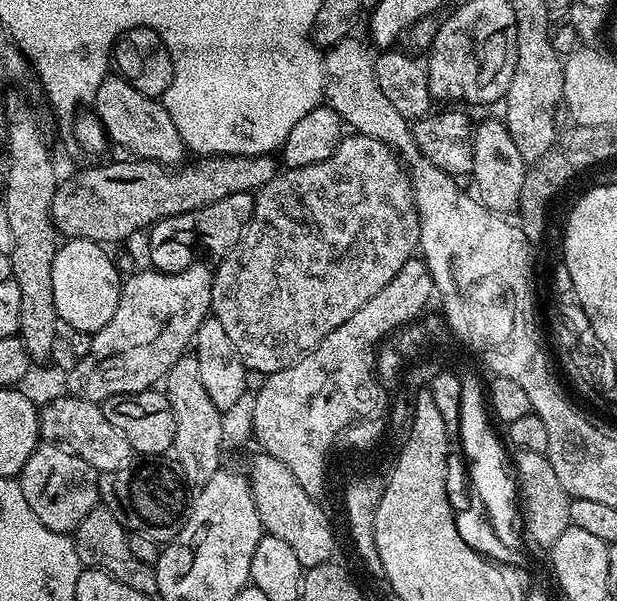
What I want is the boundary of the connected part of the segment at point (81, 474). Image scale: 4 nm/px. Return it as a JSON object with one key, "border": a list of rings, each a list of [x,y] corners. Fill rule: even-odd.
{"border":[[[44,441],[31,453],[17,481],[37,520],[41,520],[41,524],[53,532],[70,535],[81,520],[85,520],[85,516],[100,505],[99,475],[100,471],[81,460],[81,456],[71,453],[64,446]]]}

